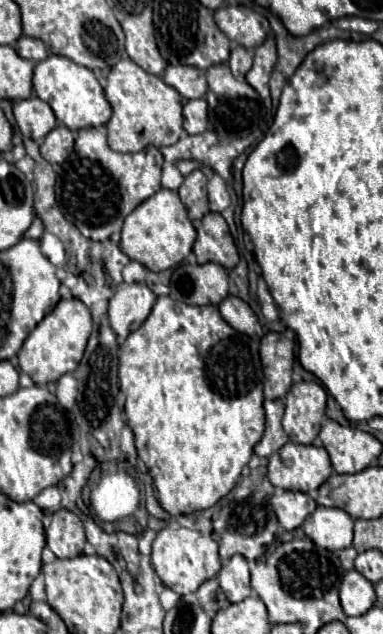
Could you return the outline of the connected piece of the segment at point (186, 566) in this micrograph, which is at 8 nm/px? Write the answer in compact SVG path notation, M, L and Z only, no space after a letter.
M163 528L161 532L157 532L151 552L151 564L161 582L181 596L195 592L205 580L215 578L217 572L221 570L217 542L211 536L203 536L201 532L189 528L177 528L177 530Z

